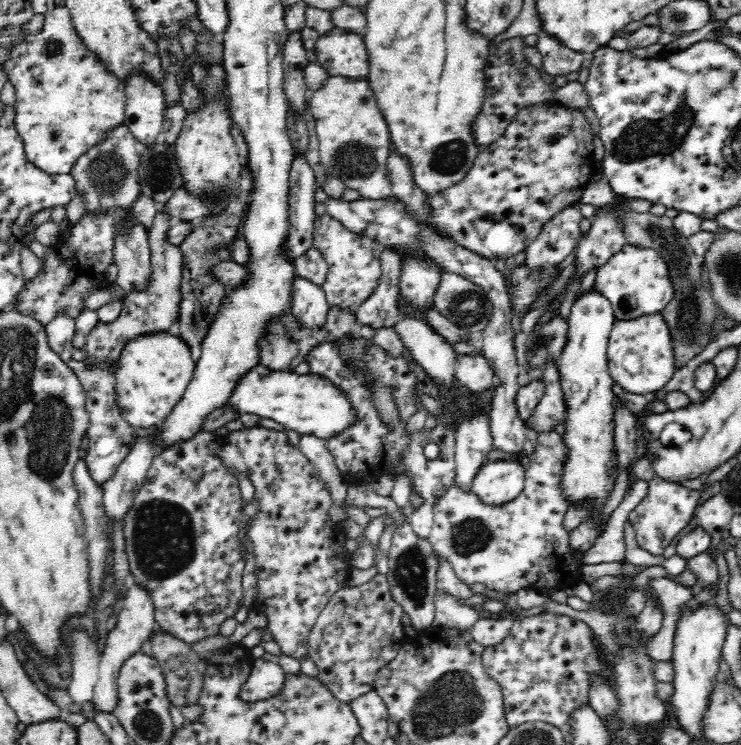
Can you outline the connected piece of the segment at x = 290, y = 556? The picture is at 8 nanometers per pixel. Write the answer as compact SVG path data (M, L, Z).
M263 422L259 427L245 427L242 428L242 430L230 431L229 434L220 438L218 455L221 457L223 464L226 465L228 469L232 470L232 473L236 473L238 480L241 478L248 478L248 480L252 482L252 486L254 486L253 498L254 502L258 504L258 512L250 518L248 525L246 526L246 535L249 539L249 545L251 546L251 554L255 562L257 585L260 591L260 598L258 598L258 602L255 603L254 609L263 612L267 617L267 628L272 633L272 638L279 645L281 651L301 661L308 656L307 642L309 641L312 628L316 625L319 615L328 605L331 597L345 587L346 578L350 576L350 571L352 569L350 562L351 550L344 550L344 544L349 542L349 539L346 537L346 532L344 532L344 528L342 528L344 524L342 524L342 521L334 522L332 516L330 516L330 508L332 508L332 504L334 504L331 490L328 489L327 482L324 481L322 475L320 475L319 469L315 463L306 457L298 447L292 446L290 440L288 440L287 434L274 424Z

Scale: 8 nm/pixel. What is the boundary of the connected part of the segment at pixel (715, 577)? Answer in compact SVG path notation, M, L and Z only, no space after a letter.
M706 549L704 552L689 558L685 568L694 574L696 586L712 590L714 596L718 596L718 592L720 592L720 568L718 568L714 554L710 550Z

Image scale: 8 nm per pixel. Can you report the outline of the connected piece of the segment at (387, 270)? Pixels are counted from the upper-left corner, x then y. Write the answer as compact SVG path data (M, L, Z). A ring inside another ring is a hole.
M385 249L380 258L382 269L380 282L372 296L355 310L360 326L367 325L374 330L383 326L395 327L402 320L397 311L397 300L402 280L403 257Z

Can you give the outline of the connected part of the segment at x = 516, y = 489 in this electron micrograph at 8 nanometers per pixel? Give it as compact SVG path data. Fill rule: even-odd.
M518 459L490 461L480 468L472 490L486 506L504 506L522 494L525 469Z

